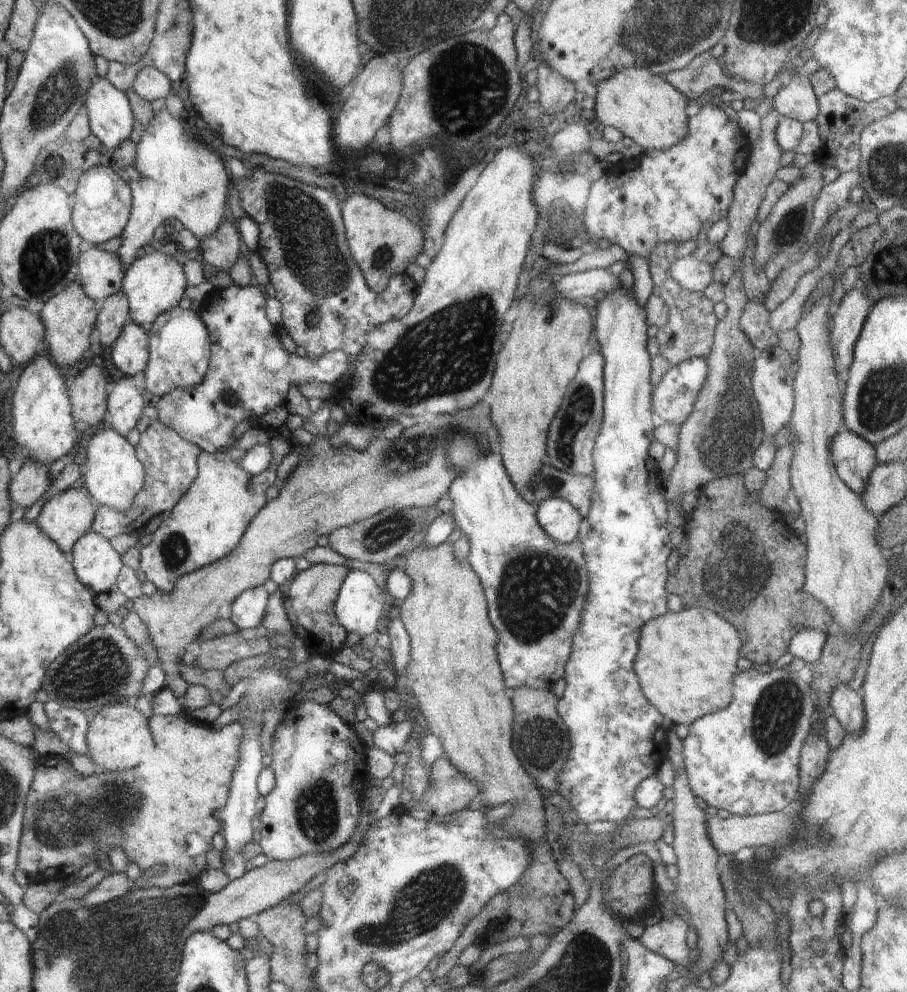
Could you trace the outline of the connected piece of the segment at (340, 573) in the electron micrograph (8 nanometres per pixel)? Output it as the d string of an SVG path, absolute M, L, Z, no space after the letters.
M319 563L296 572L292 579L288 595L284 597L284 608L295 634L304 641L305 649L310 655L333 659L340 648L352 640L338 622L335 613L340 587L349 572L349 568L344 565Z

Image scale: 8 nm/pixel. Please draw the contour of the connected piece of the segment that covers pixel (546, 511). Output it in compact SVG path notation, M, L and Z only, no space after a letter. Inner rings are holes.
M552 497L536 505L536 518L544 532L560 544L570 544L579 536L583 516L565 498Z

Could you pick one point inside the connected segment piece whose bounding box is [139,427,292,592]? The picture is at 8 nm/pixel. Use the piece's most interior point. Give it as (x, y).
(209, 520)

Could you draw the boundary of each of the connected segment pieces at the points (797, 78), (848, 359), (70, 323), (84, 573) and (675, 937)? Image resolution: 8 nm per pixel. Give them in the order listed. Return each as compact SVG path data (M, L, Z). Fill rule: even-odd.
M812 56L795 68L795 75L789 84L783 86L773 98L773 108L787 119L798 122L814 121L819 111L819 102L814 95L809 76L819 69L818 61Z
M859 285L848 291L840 302L838 311L831 322L831 348L835 352L836 370L846 370L852 364L856 341L860 336L866 317L873 307L873 302Z
M80 282L72 283L64 291L48 300L38 315L47 326L45 342L48 344L50 354L56 364L66 366L66 364L73 365L74 362L78 362L88 348L88 340L94 330L94 320L98 316L96 302L87 295Z
M90 530L72 550L75 572L85 585L105 593L114 586L123 562L121 556L101 534Z
M674 915L646 927L639 940L648 950L689 969L689 949L686 945L688 927L680 915Z

